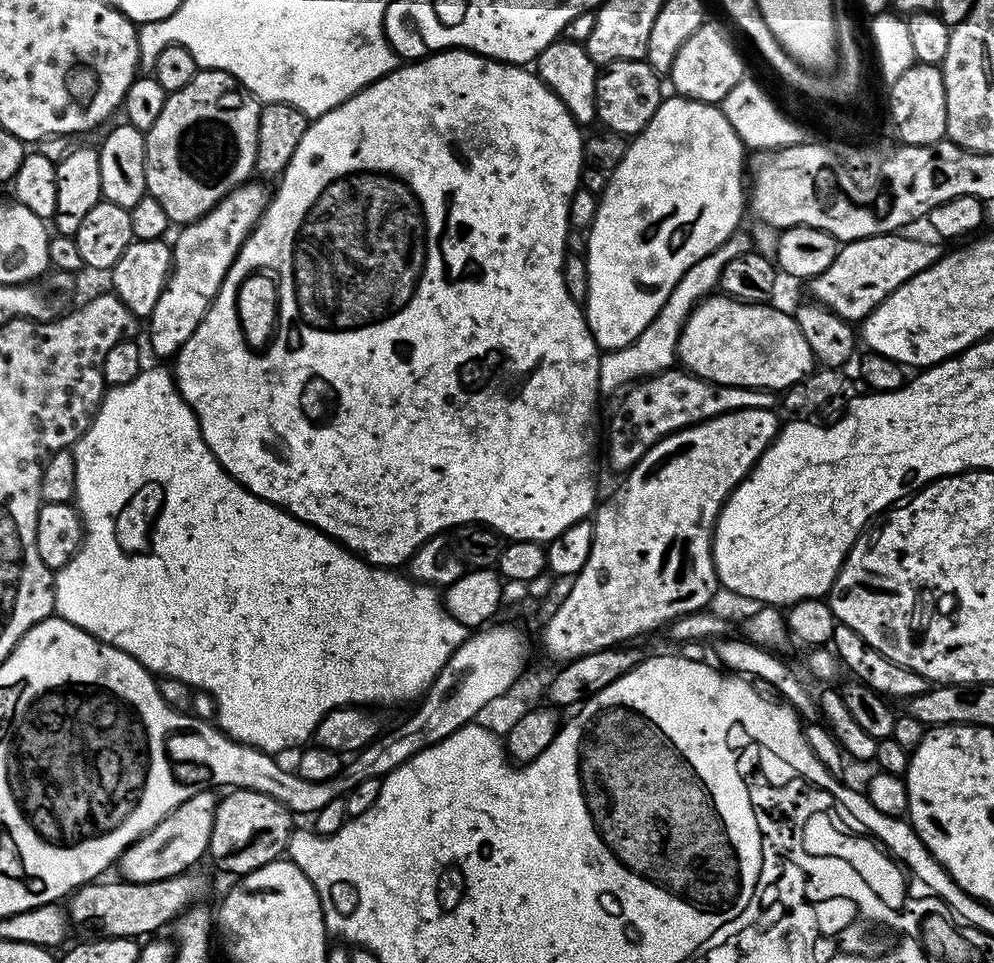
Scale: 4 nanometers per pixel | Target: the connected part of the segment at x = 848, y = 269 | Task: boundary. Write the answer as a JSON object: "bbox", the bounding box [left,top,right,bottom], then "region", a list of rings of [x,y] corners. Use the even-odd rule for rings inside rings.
{"bbox":[810,234,942,322],"region":[[[908,234],[871,236],[861,240],[847,241],[837,251],[834,262],[822,270],[810,282],[811,299],[824,305],[834,315],[844,321],[860,322],[879,306],[898,286],[902,286],[913,276],[922,274],[940,260],[942,249],[928,240],[915,240]]]}

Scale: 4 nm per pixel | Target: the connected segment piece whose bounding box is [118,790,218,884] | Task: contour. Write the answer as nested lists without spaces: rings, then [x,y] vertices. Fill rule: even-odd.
[[[201,790],[182,802],[166,818],[158,822],[144,836],[140,836],[118,861],[118,869],[129,884],[162,882],[162,878],[174,878],[178,874],[195,869],[200,859],[205,859],[212,833],[212,823],[218,803],[217,793]]]

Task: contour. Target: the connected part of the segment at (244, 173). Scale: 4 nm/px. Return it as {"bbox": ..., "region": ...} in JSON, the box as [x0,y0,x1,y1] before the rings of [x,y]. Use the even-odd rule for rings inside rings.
{"bbox":[144,70,261,226],"region":[[[211,70],[197,71],[196,76],[190,84],[177,92],[168,93],[166,106],[162,110],[162,114],[158,114],[158,119],[154,121],[154,126],[150,126],[150,130],[145,135],[144,141],[146,142],[146,158],[148,159],[148,165],[146,166],[147,195],[152,196],[162,205],[162,210],[166,210],[166,218],[169,222],[176,226],[193,224],[198,218],[205,216],[211,208],[218,206],[218,202],[222,202],[222,198],[226,198],[226,194],[233,192],[239,184],[249,183],[250,177],[256,170],[258,118],[260,117],[261,107],[261,101],[257,100],[252,93],[245,90],[232,76],[217,75],[217,73]]]}

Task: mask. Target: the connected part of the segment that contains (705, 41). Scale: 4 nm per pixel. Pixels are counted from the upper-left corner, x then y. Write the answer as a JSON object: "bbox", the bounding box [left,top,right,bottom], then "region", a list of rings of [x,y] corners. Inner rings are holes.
{"bbox":[670,22,746,105],"region":[[[706,22],[678,50],[678,58],[674,58],[674,66],[670,79],[675,95],[684,96],[688,100],[697,100],[703,104],[719,105],[730,90],[746,76],[744,60],[738,49],[732,45],[732,40],[712,22]]]}

